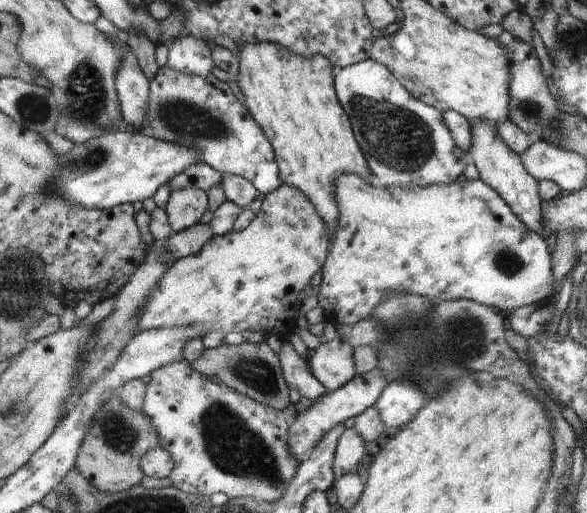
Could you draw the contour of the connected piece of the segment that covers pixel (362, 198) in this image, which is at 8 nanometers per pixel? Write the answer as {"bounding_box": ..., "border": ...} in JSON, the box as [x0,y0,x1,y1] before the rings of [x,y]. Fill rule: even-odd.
{"bounding_box":[318,173,555,326],"border":[[[339,173],[335,185],[337,205],[340,206],[340,220],[337,221],[336,232],[332,233],[331,254],[324,263],[320,283],[321,291],[318,295],[319,306],[324,309],[325,320],[330,320],[335,325],[350,326],[371,317],[374,308],[381,305],[381,301],[385,301],[390,293],[411,293],[411,295],[427,297],[432,302],[471,300],[487,307],[501,309],[501,311],[513,311],[519,307],[545,301],[555,287],[555,279],[553,279],[555,263],[551,263],[551,253],[547,249],[547,243],[539,235],[535,235],[535,231],[528,229],[524,222],[513,213],[508,202],[492,186],[487,185],[481,179],[466,180],[462,183],[455,181],[449,185],[433,184],[427,187],[389,188],[373,186],[368,180],[361,179],[359,175],[353,175],[353,173]]]}

